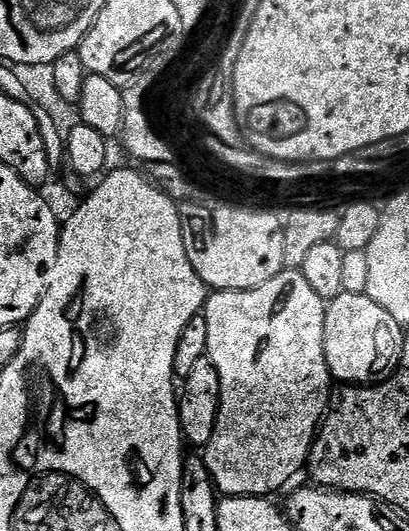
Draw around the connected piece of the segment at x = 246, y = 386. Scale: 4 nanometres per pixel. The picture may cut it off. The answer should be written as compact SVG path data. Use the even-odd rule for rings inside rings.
M282 269L275 279L267 279L254 289L222 289L213 291L206 296L203 315L207 319L207 356L219 371L219 383L221 384L221 402L219 403L219 415L213 428L213 434L208 445L204 446L203 456L205 466L209 468L209 474L213 477L214 486L218 494L225 497L264 497L272 498L272 493L277 493L297 472L306 468L309 453L313 449L313 438L327 412L327 406L331 400L331 378L325 348L323 347L323 327L325 326L325 307L327 302L315 295L315 290L303 279L300 269Z

